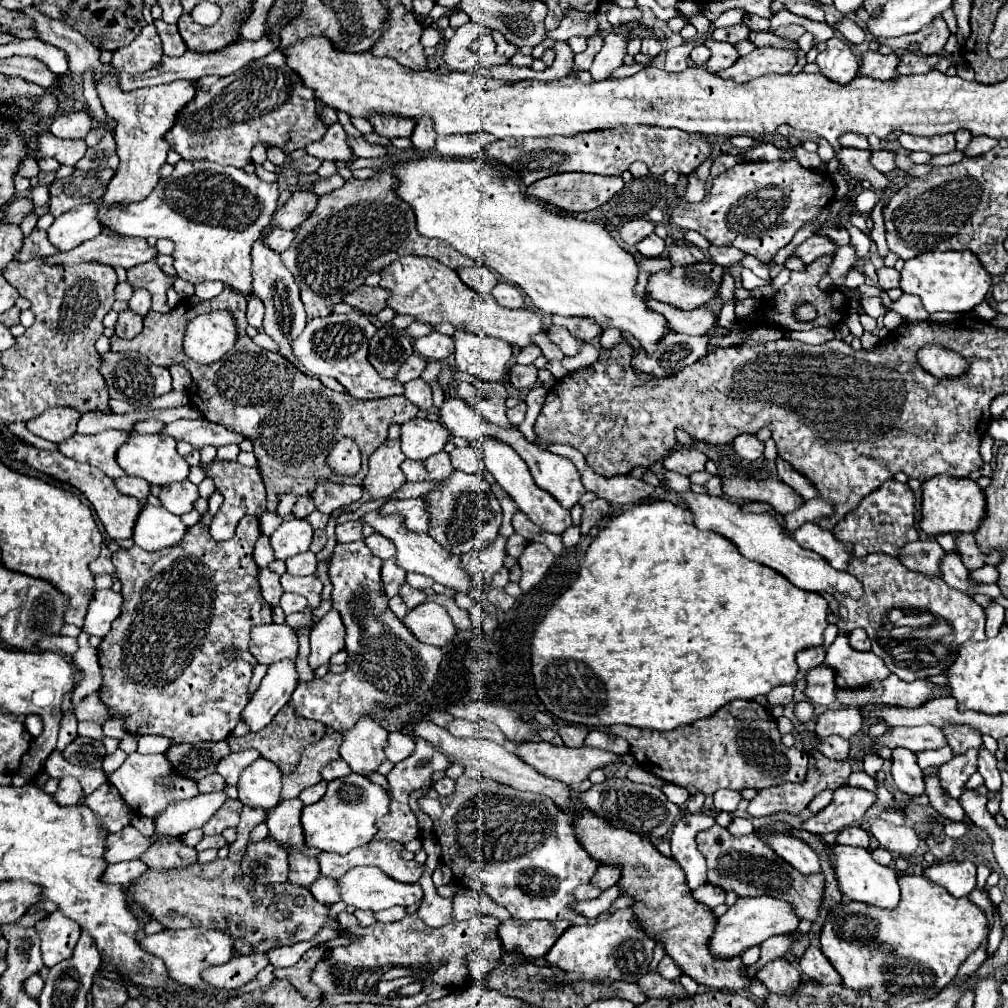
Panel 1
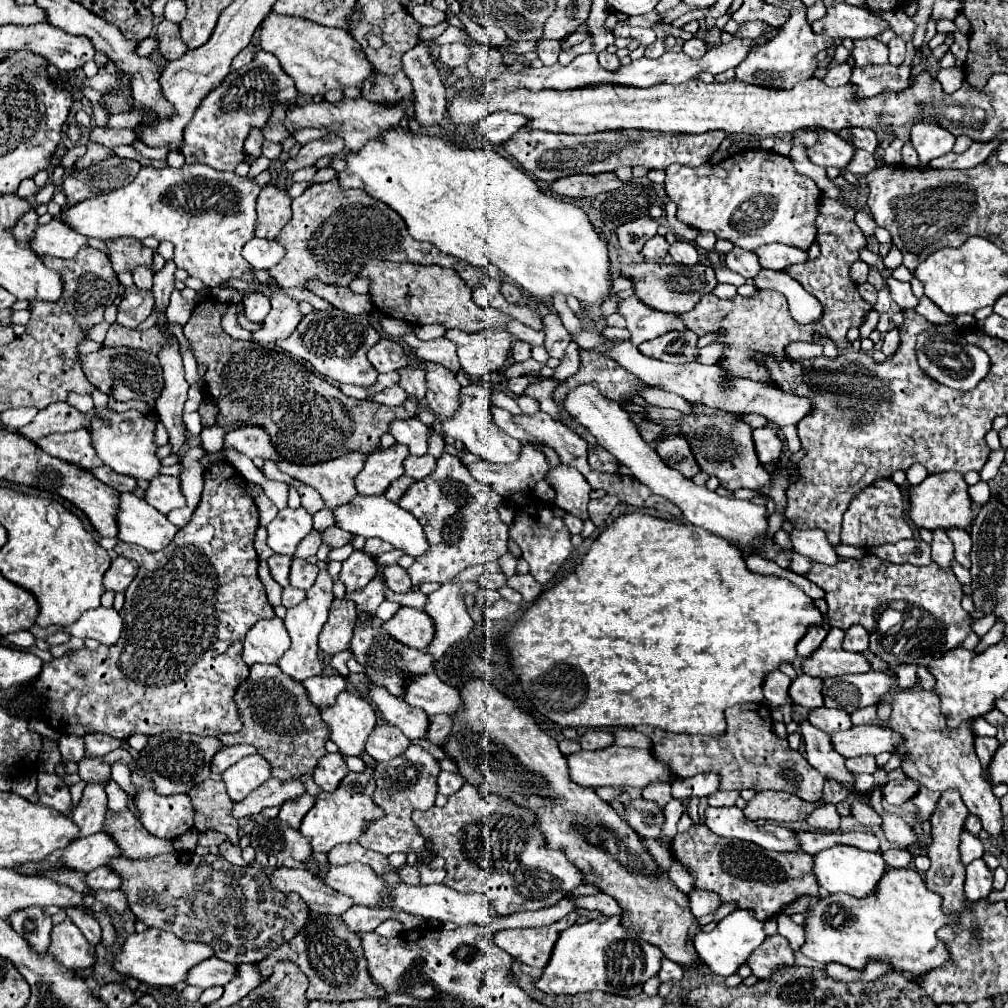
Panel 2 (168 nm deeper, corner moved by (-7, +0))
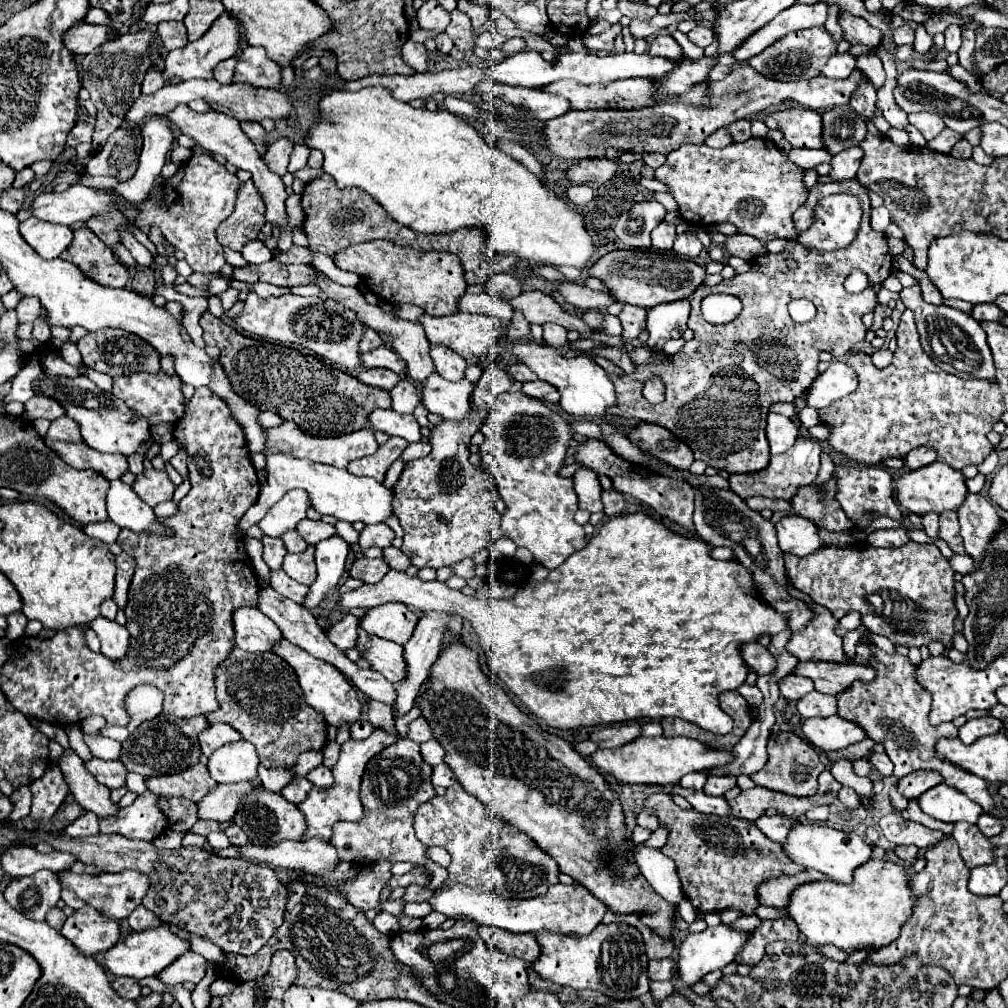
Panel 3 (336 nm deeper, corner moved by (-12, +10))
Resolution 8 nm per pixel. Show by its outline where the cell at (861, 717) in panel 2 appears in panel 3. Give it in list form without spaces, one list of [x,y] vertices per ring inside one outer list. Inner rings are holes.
[[[862,635],[862,643],[870,647],[870,659],[864,665],[872,665],[876,669],[876,677],[864,685],[862,681],[856,681],[856,685],[848,687],[844,693],[838,693],[838,715],[846,721],[852,721],[854,725],[860,725],[866,731],[866,737],[874,743],[882,743],[888,757],[894,763],[896,773],[896,785],[902,777],[906,777],[912,771],[938,771],[944,773],[944,783],[962,791],[972,801],[982,805],[984,811],[992,811],[994,801],[992,795],[986,789],[986,783],[980,777],[974,777],[968,771],[962,771],[956,765],[948,765],[946,761],[940,761],[934,757],[934,745],[942,737],[956,737],[958,729],[952,723],[942,723],[938,727],[930,725],[928,713],[932,705],[932,697],[918,685],[914,679],[916,667],[908,661],[908,657],[902,657],[898,653],[886,653],[878,649],[870,637]]]

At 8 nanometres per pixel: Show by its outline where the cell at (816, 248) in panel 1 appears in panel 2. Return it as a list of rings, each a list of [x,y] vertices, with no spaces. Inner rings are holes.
[[[771,243],[765,247],[759,247],[755,251],[761,265],[765,269],[787,269],[797,263],[805,263],[809,259],[809,253],[799,247],[787,247],[783,243]]]

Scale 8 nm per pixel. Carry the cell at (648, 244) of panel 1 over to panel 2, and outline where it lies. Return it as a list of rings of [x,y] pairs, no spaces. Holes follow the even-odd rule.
[[[661,235],[651,237],[643,247],[643,255],[647,261],[663,261],[667,257],[667,253],[669,253],[669,243]]]

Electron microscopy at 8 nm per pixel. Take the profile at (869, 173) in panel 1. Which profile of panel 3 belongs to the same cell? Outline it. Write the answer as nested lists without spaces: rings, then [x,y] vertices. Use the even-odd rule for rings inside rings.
[[[800,105],[786,107],[776,113],[764,115],[764,125],[768,129],[782,131],[784,139],[792,147],[822,149],[822,119],[820,113],[804,109]]]

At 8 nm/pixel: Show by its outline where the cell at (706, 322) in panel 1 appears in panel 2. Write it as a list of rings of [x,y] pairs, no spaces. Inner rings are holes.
[[[629,297],[619,303],[617,313],[621,313],[627,321],[627,329],[633,333],[631,343],[641,345],[643,341],[665,335],[667,331],[687,331],[681,315],[671,315],[665,311],[655,311],[647,307],[639,297]]]

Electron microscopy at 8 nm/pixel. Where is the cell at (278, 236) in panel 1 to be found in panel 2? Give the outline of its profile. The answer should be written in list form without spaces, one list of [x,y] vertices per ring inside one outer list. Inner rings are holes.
[[[251,239],[243,247],[243,257],[255,267],[255,269],[265,269],[269,271],[275,267],[281,257],[283,257],[283,245],[279,241],[269,241],[269,239]]]

